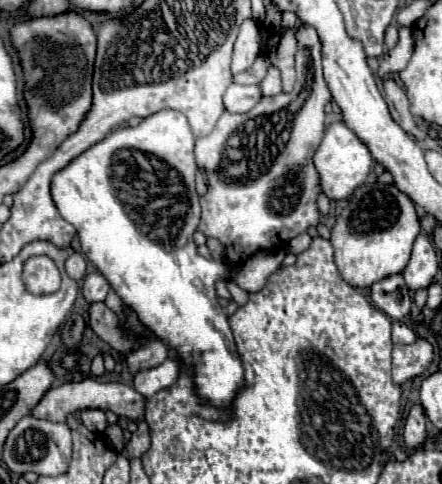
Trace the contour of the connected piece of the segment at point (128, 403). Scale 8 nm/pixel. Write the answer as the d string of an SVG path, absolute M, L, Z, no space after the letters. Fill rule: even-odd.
M85 377L83 381L71 381L65 383L61 387L49 389L45 393L45 397L37 403L37 407L33 409L33 415L39 419L51 419L51 421L65 421L67 415L77 413L77 411L85 411L85 409L101 409L101 411L113 411L117 417L127 417L127 419L141 419L143 411L145 411L145 399L129 385L123 383L101 383L95 381L91 377Z

